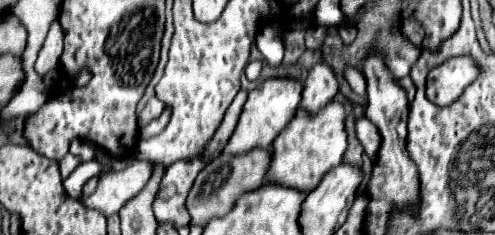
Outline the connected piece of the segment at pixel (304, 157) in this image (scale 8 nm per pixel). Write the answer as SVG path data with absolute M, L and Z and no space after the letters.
M334 100L316 114L304 114L304 110L298 110L292 122L272 142L272 162L266 172L266 182L296 188L304 194L314 190L322 176L342 162L342 154L346 150L344 116L342 104Z

